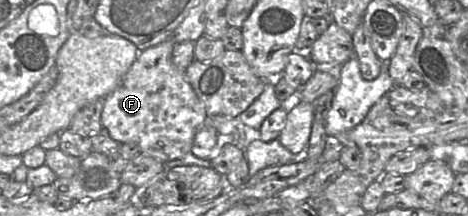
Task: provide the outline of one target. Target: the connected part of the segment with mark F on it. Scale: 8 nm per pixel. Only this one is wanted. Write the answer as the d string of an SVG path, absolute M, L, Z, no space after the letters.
M169 38L155 46L140 51L119 85L105 97L101 123L110 137L119 143L134 142L140 148L140 154L153 157L161 162L178 159L191 152L194 137L206 121L204 105L187 81L184 71L172 62L175 42Z

